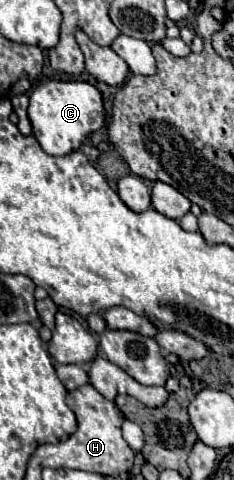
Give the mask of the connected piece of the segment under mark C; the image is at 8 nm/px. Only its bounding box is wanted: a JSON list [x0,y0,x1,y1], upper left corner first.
[29,81,105,155]

